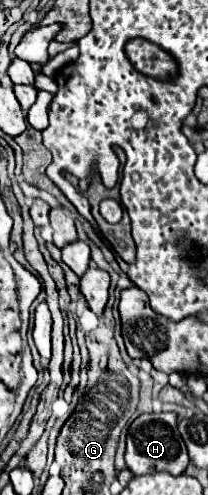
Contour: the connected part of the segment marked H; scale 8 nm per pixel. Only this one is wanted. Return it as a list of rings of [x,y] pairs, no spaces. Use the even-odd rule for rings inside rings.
[[[149,412],[133,420],[133,424],[129,426],[129,434],[127,434],[125,464],[135,476],[147,474],[151,470],[165,470],[173,476],[185,472],[189,464],[189,456],[187,456],[185,442],[181,440],[181,434],[177,430],[177,424],[179,420],[175,412],[159,412],[159,414]]]

